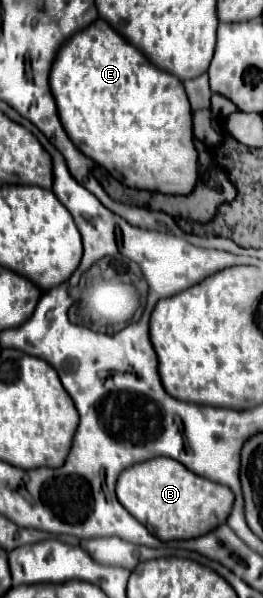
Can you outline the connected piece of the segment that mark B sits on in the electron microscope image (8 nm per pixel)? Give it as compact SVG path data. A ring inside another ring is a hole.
M157 456L125 468L117 480L117 498L131 516L163 542L207 534L213 526L227 520L233 506L233 492L229 486L197 476L181 462L167 456Z

